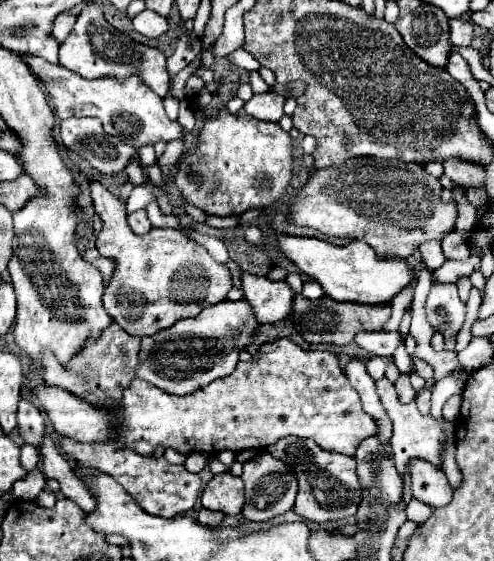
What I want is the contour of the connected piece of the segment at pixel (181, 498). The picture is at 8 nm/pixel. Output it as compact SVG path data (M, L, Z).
M65 438L65 440L61 440L59 446L63 448L65 454L75 458L83 466L111 474L149 514L173 518L175 514L183 514L183 512L191 510L199 496L199 490L201 490L199 474L191 474L183 466L173 466L165 458L145 458L145 456L135 454L133 450L115 450L115 446L111 442L81 444L71 438Z

